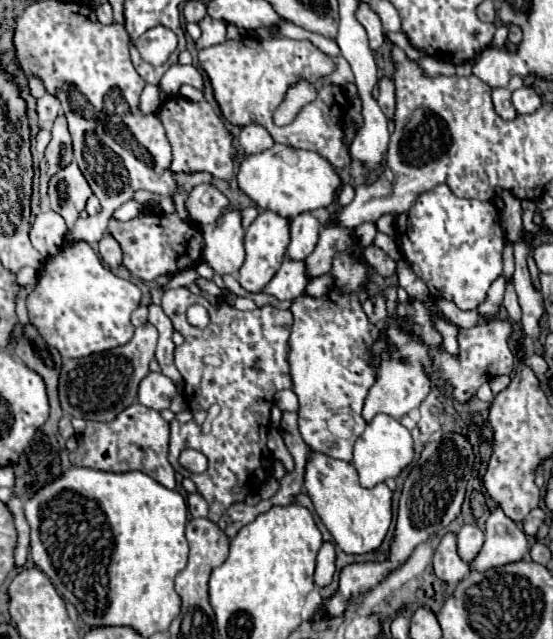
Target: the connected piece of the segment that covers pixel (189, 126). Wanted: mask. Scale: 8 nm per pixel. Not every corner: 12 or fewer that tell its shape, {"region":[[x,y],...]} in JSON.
{"region":[[170,95],[156,117],[170,173],[234,177],[232,135],[208,103]]}

